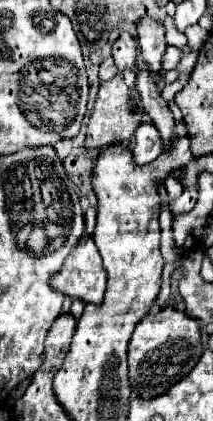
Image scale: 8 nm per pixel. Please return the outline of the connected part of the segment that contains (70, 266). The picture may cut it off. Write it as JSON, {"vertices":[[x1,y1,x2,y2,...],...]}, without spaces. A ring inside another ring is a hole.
{"vertices":[[92,238,82,240,66,258,64,268,50,280,54,290,84,304,102,304,106,290,106,270]]}

